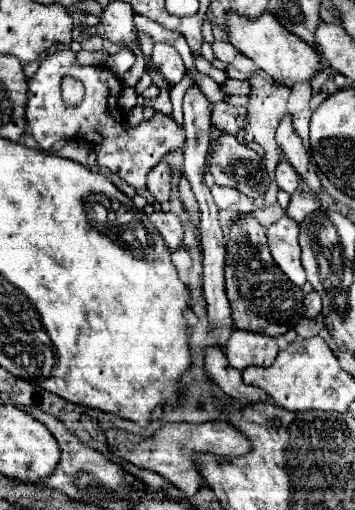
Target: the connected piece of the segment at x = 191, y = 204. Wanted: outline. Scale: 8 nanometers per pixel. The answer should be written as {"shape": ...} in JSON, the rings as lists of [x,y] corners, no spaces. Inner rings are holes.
{"shape":[[[182,174],[182,180],[180,180],[180,196],[182,196],[182,202],[184,202],[186,210],[192,214],[194,224],[198,226],[198,222],[200,222],[198,202],[196,202],[196,198],[194,198],[194,194],[192,194],[192,190],[190,190],[190,184],[188,184],[188,180],[186,180],[186,176],[184,176],[184,174]]]}

